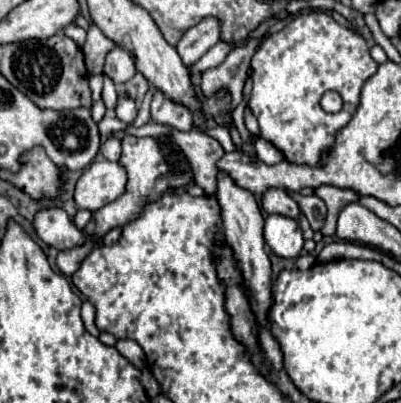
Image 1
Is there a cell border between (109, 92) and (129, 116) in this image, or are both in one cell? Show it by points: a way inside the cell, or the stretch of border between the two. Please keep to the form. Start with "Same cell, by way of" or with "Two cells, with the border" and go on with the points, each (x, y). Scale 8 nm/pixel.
Two cells, with the border (113, 109), (116, 107), (117, 104), (119, 89)

